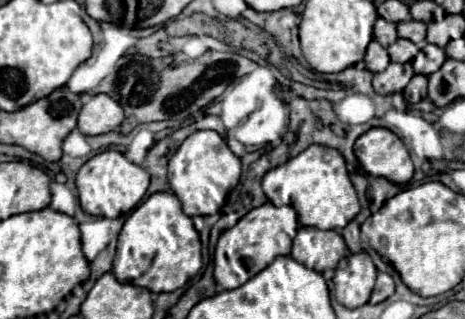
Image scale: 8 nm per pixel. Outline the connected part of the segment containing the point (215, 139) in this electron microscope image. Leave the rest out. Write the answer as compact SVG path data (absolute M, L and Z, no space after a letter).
M198 130L190 134L168 162L168 182L182 202L186 216L216 214L226 202L228 192L238 184L242 174L240 158L236 158L224 138L214 130Z

